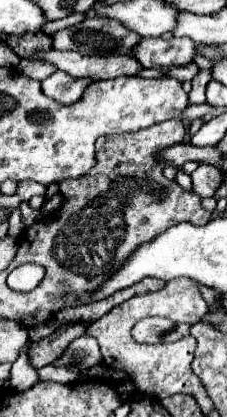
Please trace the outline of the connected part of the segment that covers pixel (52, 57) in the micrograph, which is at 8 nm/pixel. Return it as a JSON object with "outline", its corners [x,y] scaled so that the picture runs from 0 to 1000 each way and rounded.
{"outline":[[[225,118],[216,127],[189,127],[189,137],[172,146],[233,151],[260,170],[286,170],[295,180],[313,180],[330,189],[401,189],[401,194],[604,180],[630,170],[630,156],[595,137],[542,137],[542,132],[383,137],[339,122]]]}

